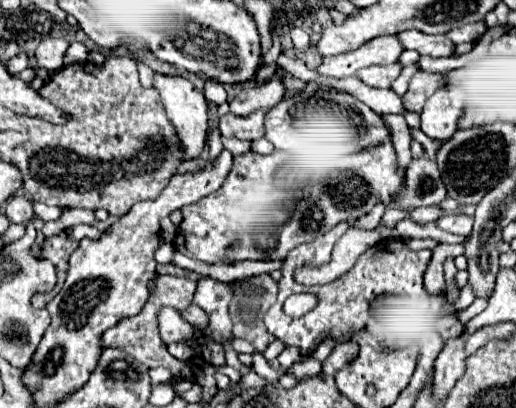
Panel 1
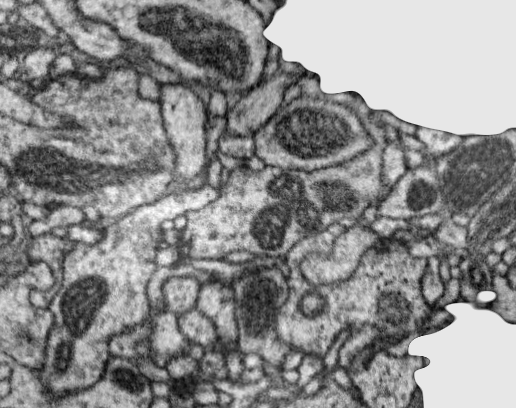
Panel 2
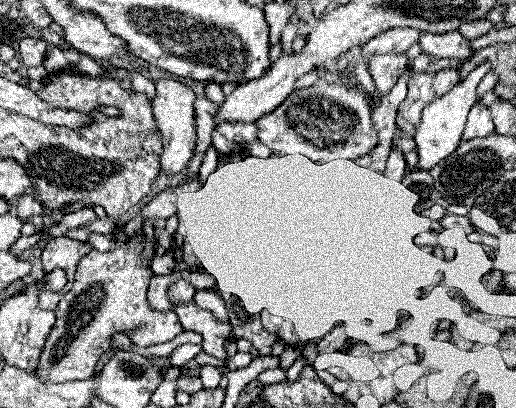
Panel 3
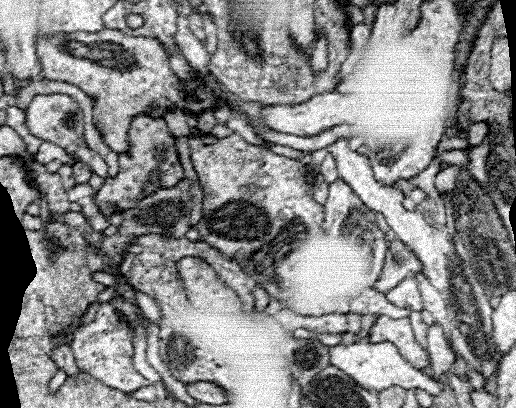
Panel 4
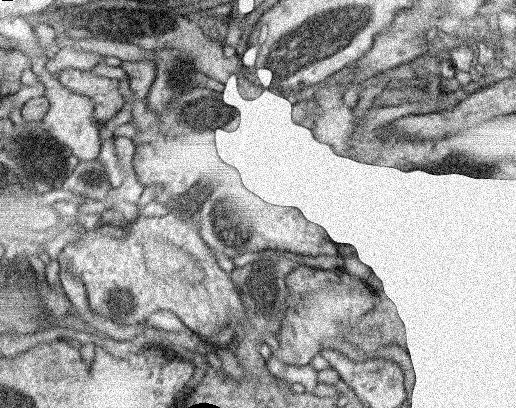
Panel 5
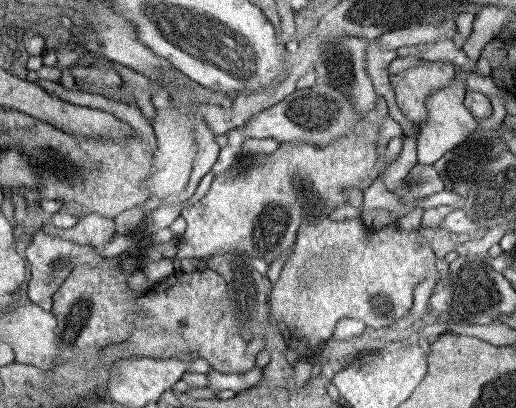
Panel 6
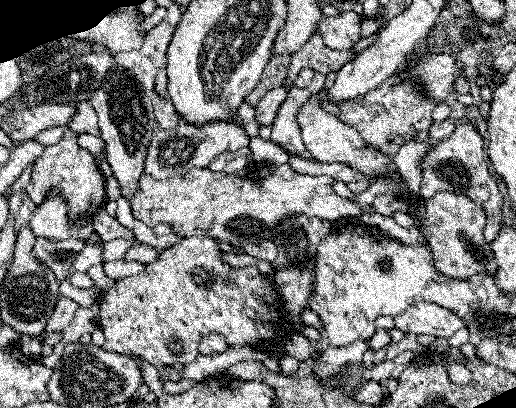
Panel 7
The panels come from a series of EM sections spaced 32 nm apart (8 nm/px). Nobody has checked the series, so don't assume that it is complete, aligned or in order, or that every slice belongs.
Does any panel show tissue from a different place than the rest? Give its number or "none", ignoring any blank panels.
none

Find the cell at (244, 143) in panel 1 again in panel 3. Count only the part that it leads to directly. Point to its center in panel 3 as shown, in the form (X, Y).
(225, 148)

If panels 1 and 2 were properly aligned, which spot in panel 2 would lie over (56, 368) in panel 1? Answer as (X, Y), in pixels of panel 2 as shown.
(63, 368)

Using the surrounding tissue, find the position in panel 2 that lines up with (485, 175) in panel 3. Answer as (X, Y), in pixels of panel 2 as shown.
(496, 172)

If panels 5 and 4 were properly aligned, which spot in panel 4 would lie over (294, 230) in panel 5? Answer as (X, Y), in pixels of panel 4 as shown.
(219, 167)

